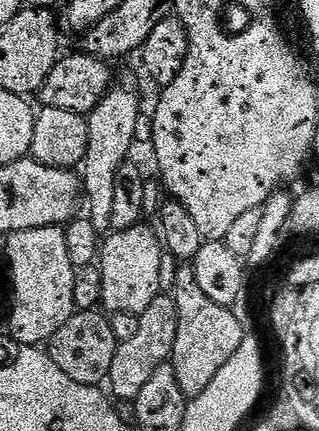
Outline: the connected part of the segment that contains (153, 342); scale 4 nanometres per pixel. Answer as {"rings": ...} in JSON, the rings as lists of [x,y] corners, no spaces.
{"rings":[[[158,296],[146,308],[144,313],[139,315],[140,327],[130,340],[119,343],[114,356],[114,364],[110,364],[107,385],[112,385],[111,393],[117,394],[120,398],[135,400],[142,387],[153,378],[161,369],[160,365],[167,363],[172,357],[174,348],[174,336],[178,332],[178,312],[176,311],[175,297]]]}

